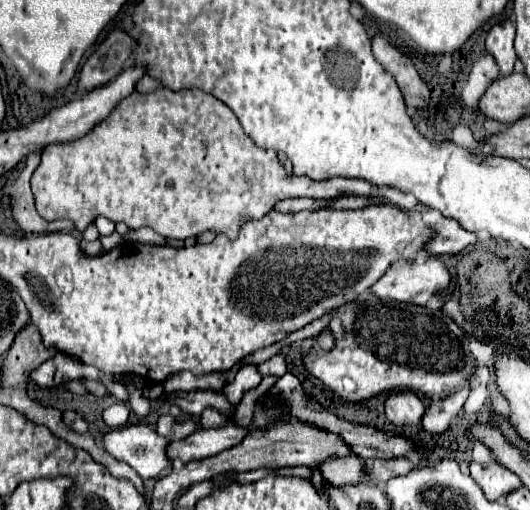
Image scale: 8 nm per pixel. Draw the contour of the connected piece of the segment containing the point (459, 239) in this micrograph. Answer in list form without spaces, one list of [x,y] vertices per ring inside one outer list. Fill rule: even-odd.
[[[422,209],[423,220],[429,223],[437,235],[429,247],[431,255],[441,255],[441,253],[459,253],[465,247],[477,243],[477,235],[463,229],[459,221],[447,219],[436,210]]]

